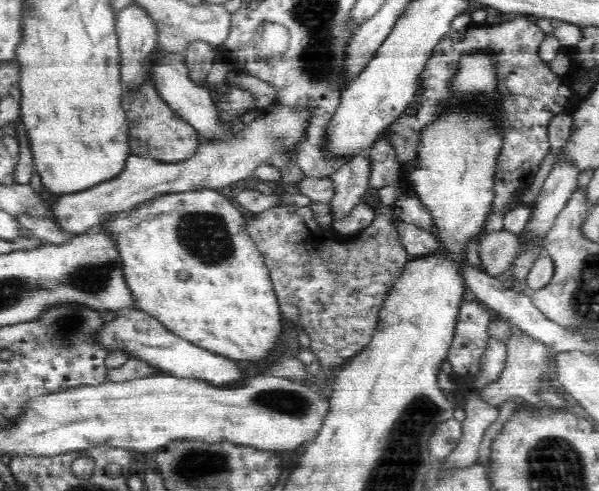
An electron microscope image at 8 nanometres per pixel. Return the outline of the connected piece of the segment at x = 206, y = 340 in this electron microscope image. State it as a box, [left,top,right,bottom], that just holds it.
[99,189,283,362]

